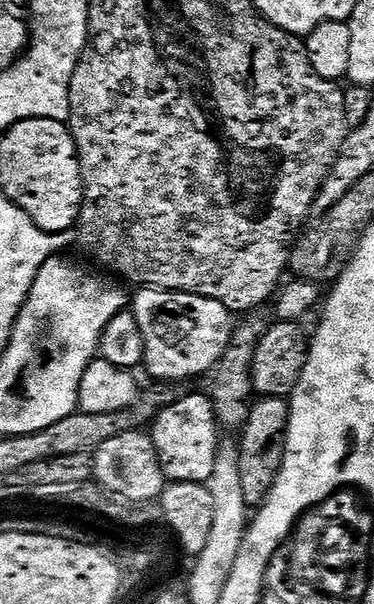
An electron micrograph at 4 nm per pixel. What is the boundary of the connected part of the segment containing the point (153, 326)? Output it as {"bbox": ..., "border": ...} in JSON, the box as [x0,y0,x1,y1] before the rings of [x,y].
{"bbox":[134,289,233,381],"border":[[[148,289],[143,292],[144,303],[134,307],[134,314],[144,338],[143,366],[156,381],[175,381],[174,379],[192,379],[195,375],[207,376],[222,357],[226,340],[230,338],[228,331],[232,327],[233,312],[228,310],[222,301],[214,301],[210,297],[191,295],[185,291],[161,291]]]}

